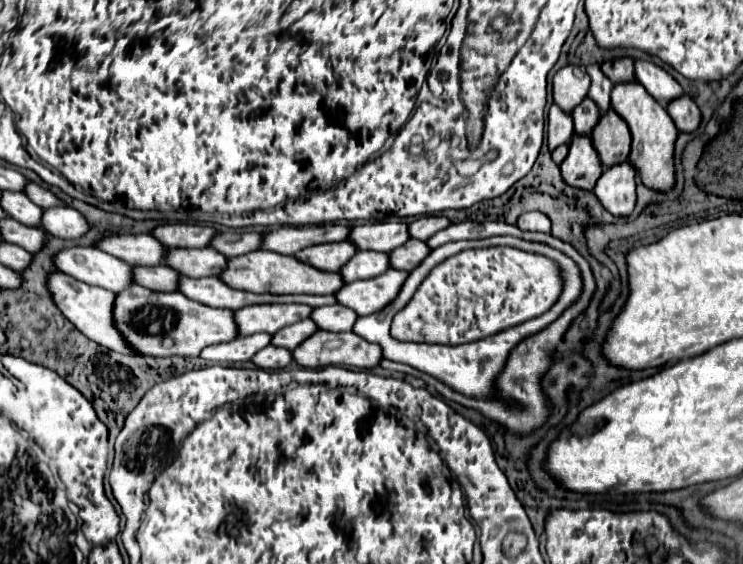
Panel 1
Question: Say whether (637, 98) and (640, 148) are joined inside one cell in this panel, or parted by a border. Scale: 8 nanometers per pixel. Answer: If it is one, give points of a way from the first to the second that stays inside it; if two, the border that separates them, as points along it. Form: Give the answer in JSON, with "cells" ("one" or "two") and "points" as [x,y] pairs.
{"cells":"one","points":[[645,117]]}

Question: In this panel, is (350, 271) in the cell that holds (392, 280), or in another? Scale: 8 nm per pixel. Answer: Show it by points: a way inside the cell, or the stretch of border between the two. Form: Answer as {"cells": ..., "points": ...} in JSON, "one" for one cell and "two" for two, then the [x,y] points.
{"cells":"two","points":[[346,283],[352,283],[353,281],[358,280],[372,279],[378,277],[379,275],[382,275],[383,273],[386,273],[390,268],[392,268]]}

